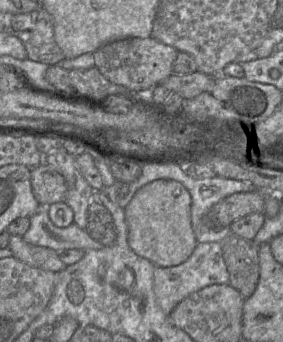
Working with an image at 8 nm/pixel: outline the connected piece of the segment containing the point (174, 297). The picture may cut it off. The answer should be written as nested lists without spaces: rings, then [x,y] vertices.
[[[220,242],[197,243],[185,262],[172,267],[154,268],[153,290],[159,307],[166,315],[169,315],[175,306],[190,294],[215,284],[229,284],[229,274],[223,260]]]

